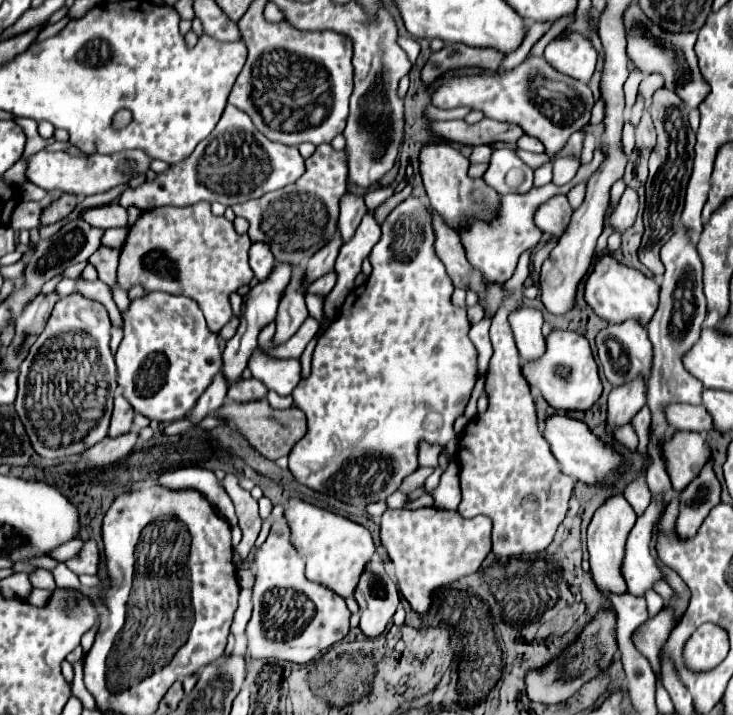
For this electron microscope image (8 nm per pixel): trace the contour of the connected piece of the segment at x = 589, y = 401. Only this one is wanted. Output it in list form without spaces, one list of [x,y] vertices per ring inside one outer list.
[[[551,331],[547,337],[547,351],[539,361],[521,367],[523,377],[533,389],[545,397],[553,409],[563,411],[587,411],[601,397],[603,385],[599,379],[599,369],[593,359],[589,341],[581,333],[571,331]]]

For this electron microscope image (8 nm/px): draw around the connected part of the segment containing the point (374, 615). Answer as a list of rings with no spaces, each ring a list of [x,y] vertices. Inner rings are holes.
[[[371,561],[365,567],[355,589],[355,599],[361,607],[361,631],[367,637],[379,637],[399,605],[397,585],[387,575],[383,563]]]

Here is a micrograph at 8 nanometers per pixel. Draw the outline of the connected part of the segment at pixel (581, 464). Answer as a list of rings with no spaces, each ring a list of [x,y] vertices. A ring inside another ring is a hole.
[[[547,415],[545,421],[541,423],[541,431],[543,431],[545,441],[551,445],[551,451],[555,455],[555,459],[559,461],[563,473],[575,477],[577,481],[585,481],[587,485],[593,485],[593,483],[613,483],[615,481],[613,471],[621,463],[619,453],[613,451],[613,447],[603,445],[589,431],[589,427],[583,421],[567,417],[567,415]]]

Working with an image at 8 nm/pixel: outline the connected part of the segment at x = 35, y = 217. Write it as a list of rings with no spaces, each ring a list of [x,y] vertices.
[[[53,191],[43,201],[21,201],[13,211],[11,229],[15,229],[15,231],[19,231],[19,229],[39,229],[43,211],[51,203],[55,203],[55,199],[59,199],[61,195],[63,195],[61,191]]]

